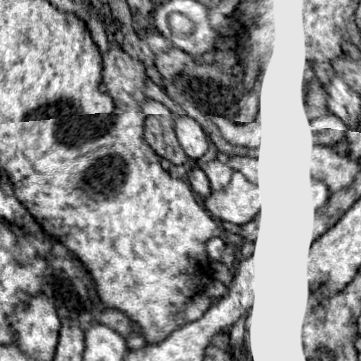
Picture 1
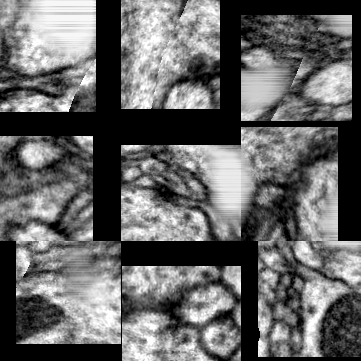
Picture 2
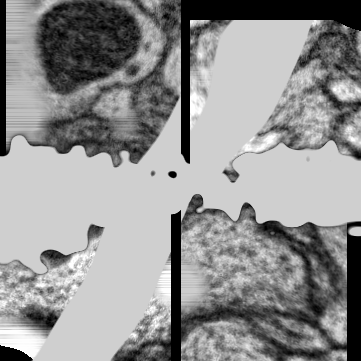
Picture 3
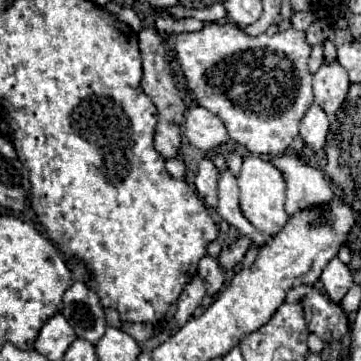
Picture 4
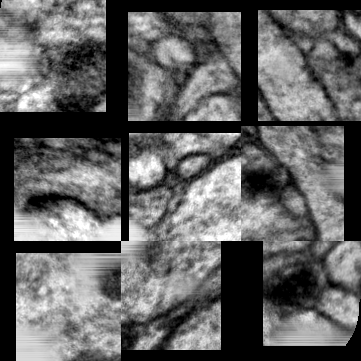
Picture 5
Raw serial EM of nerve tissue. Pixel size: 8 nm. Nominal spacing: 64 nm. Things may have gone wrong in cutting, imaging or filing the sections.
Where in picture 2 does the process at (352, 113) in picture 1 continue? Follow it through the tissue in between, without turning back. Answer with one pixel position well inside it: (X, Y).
(354, 268)

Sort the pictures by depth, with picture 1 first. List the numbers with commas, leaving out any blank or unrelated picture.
1, 5, 4, 3, 2

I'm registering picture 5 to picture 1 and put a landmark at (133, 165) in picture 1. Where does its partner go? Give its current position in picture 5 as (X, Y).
(173, 240)

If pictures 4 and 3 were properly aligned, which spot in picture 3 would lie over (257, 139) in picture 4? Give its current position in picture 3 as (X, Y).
(146, 63)

